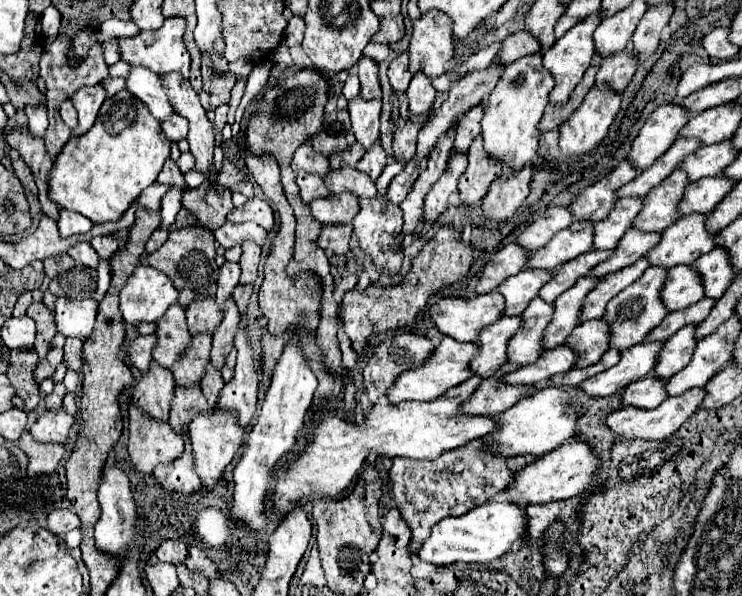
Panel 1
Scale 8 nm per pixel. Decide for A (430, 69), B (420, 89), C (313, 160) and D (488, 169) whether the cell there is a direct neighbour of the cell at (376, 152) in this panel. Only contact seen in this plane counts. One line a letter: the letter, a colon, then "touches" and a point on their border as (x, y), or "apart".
A: apart
B: apart
C: apart
D: apart

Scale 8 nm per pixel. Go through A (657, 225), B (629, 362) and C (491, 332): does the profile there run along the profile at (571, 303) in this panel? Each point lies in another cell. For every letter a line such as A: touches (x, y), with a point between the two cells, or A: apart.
A: apart
B: apart
C: apart

